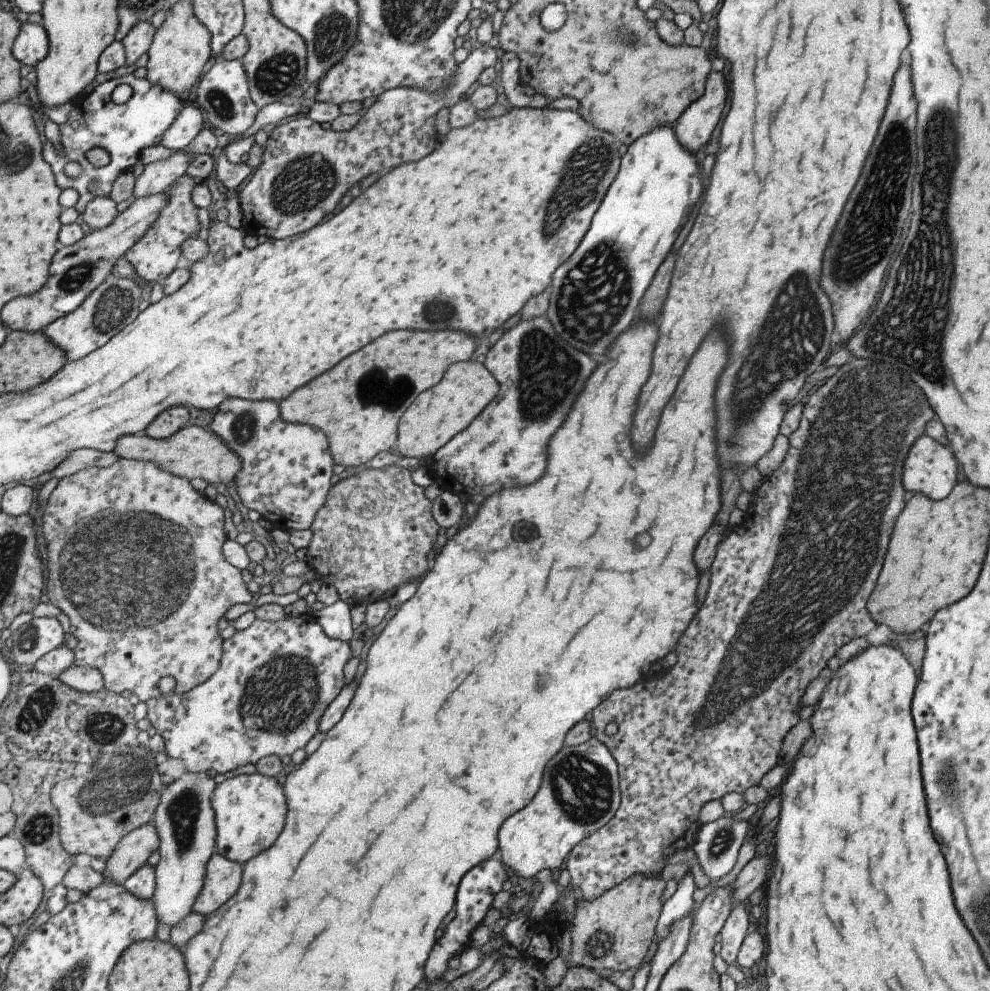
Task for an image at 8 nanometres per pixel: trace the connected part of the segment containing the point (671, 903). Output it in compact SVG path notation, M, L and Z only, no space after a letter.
M686 873L680 880L676 891L668 900L665 901L661 908L661 913L655 928L658 934L658 942L662 940L669 931L669 926L683 916L686 916L690 911L694 911L694 890L696 889L692 873Z

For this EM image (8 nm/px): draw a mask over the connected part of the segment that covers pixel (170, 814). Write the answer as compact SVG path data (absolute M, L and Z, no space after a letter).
M186 771L162 790L161 802L155 810L154 824L160 839L160 861L155 866L156 888L152 900L155 902L158 922L163 922L171 928L177 922L181 922L187 914L192 913L192 904L194 904L205 879L206 863L216 850L217 830L215 812L211 805L215 786L214 779L205 772Z

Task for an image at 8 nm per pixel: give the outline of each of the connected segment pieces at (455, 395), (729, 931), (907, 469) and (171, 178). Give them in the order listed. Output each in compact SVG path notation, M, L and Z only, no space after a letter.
M478 360L456 361L446 370L442 382L422 392L402 414L397 426L397 449L407 457L432 456L456 434L462 432L498 394L494 375Z
M749 899L738 903L728 915L724 926L720 931L720 944L722 950L719 955L728 965L732 965L737 960L737 954L740 950L744 937L748 934L748 917L751 905Z
M922 436L922 438L917 438L913 442L905 458L905 464L906 466L903 466L904 470L902 470L901 475L901 482L905 490L920 492L920 494L924 494L932 500L946 498L946 494L950 494L950 490L958 482L956 458L944 446L940 446L936 440L929 436Z
M180 150L167 160L145 166L144 172L135 179L133 195L139 199L166 191L184 176L189 161L195 156L196 154L187 156Z

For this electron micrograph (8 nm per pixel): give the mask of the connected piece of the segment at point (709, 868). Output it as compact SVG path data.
M723 815L718 820L700 826L693 850L702 872L712 882L726 876L734 868L738 851L748 839L750 828L749 820Z

